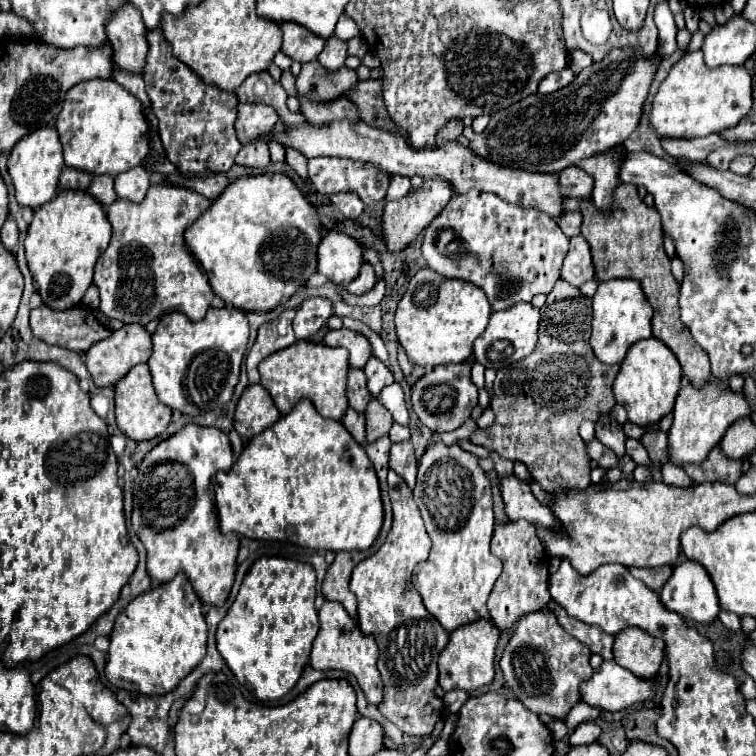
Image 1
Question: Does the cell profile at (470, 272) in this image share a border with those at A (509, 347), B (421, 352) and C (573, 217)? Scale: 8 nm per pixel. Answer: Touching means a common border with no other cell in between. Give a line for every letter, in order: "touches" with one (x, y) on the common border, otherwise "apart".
A: touches (511, 306)
B: touches (463, 280)
C: touches (560, 229)

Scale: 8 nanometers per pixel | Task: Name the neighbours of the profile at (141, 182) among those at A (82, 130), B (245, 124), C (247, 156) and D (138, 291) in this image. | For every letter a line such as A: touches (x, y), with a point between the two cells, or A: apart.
A: touches (129, 168)
B: apart
C: apart
D: touches (136, 202)

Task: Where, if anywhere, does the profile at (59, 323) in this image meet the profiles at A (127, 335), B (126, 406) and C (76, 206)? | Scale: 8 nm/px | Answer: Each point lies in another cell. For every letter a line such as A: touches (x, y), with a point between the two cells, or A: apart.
A: touches (97, 342)
B: apart
C: touches (60, 310)

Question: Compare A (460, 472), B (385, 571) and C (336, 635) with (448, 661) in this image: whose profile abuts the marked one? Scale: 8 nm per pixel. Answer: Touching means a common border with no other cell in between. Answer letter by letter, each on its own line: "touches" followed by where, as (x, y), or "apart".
A: touches (470, 623)
B: touches (438, 658)
C: apart

